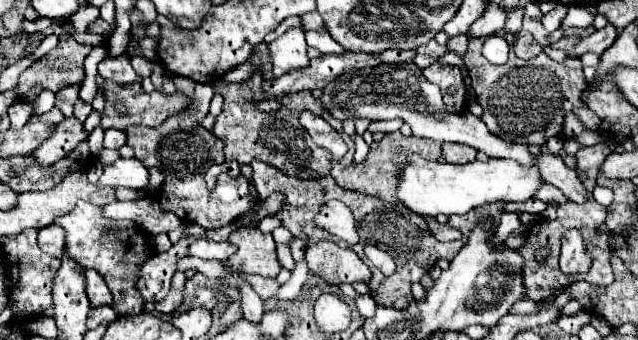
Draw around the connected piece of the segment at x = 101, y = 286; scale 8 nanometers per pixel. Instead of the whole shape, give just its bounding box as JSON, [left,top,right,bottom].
[85,269,113,307]

